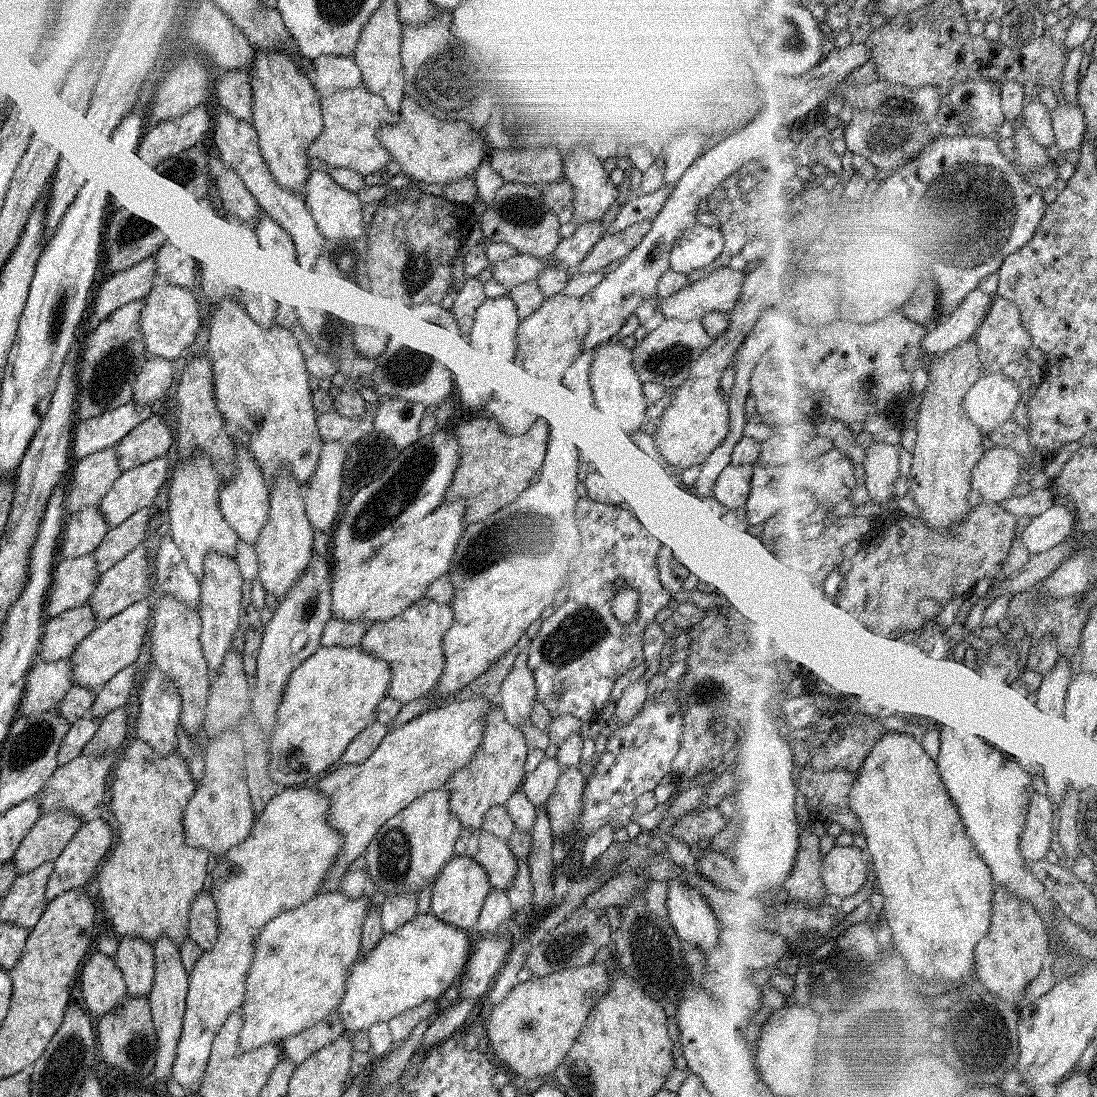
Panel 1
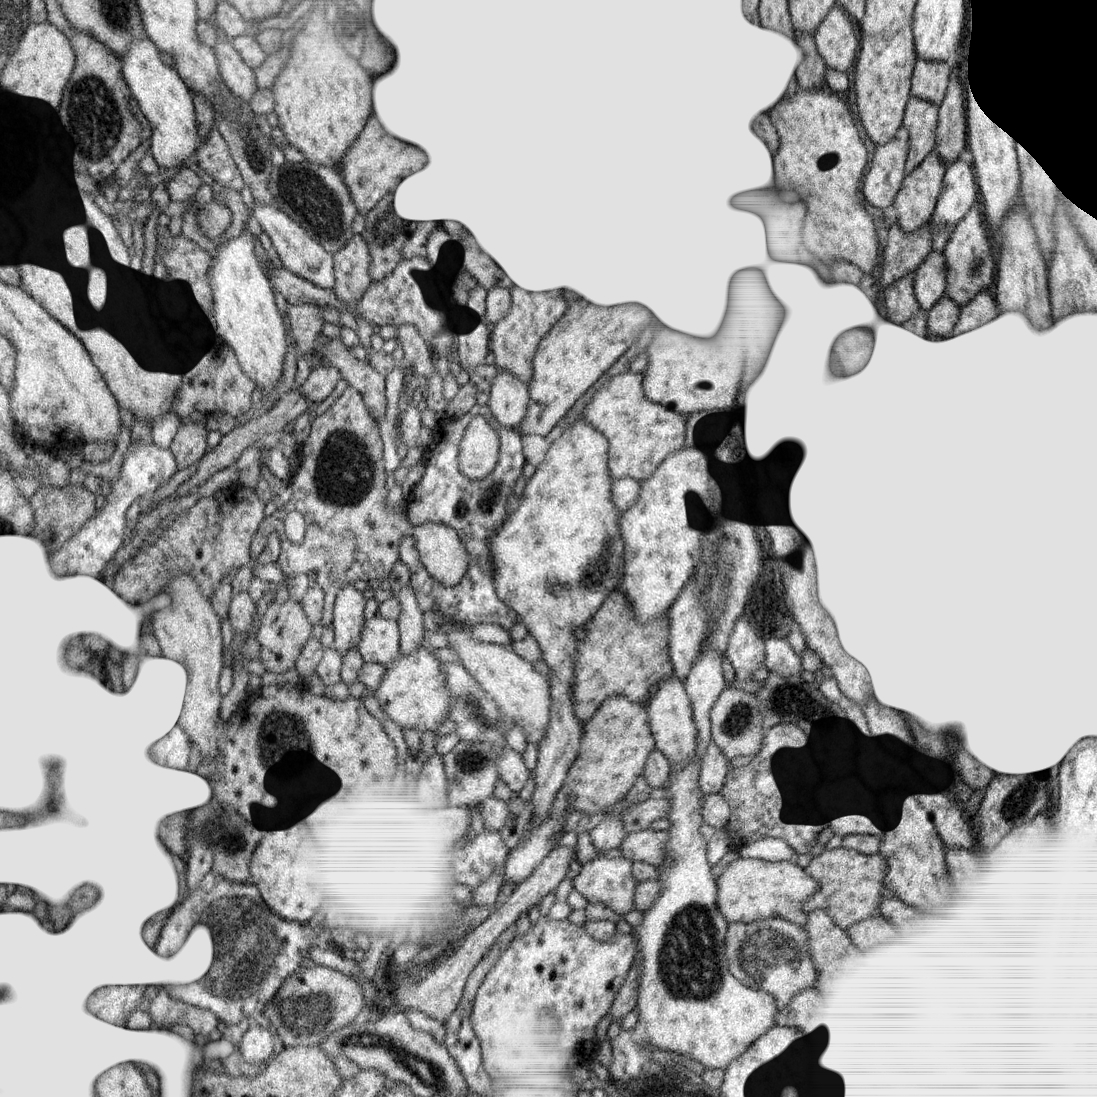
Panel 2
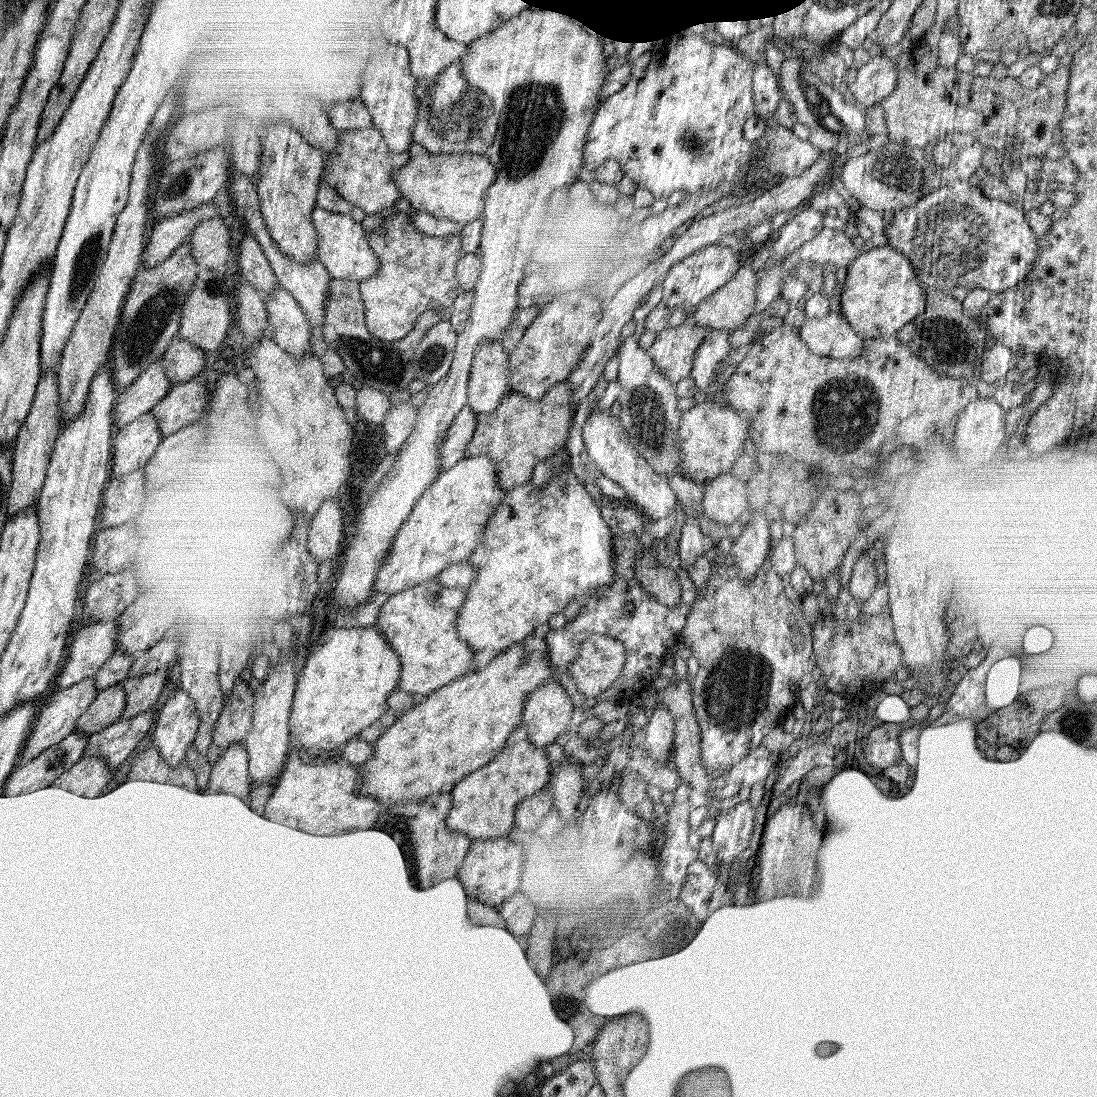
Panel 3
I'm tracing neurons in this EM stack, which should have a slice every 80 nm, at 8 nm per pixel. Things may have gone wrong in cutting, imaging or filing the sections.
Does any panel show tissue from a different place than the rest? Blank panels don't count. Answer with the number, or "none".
none

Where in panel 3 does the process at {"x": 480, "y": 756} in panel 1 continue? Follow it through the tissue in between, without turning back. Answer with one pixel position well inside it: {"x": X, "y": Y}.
{"x": 484, "y": 804}

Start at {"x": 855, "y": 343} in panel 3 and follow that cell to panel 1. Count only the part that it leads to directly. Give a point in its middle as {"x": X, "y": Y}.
{"x": 816, "y": 295}

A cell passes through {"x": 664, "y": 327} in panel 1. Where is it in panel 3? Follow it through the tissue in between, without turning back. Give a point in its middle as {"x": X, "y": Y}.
{"x": 673, "y": 348}

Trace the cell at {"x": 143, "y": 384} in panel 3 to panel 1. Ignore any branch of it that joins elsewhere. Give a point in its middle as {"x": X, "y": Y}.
{"x": 93, "y": 436}

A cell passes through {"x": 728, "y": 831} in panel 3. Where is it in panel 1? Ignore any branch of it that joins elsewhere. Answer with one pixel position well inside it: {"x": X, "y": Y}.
{"x": 715, "y": 865}

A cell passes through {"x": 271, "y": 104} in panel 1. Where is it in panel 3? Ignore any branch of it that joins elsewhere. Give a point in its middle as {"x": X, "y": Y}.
{"x": 291, "y": 167}

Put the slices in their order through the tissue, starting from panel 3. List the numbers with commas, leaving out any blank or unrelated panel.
3, 2, 1

